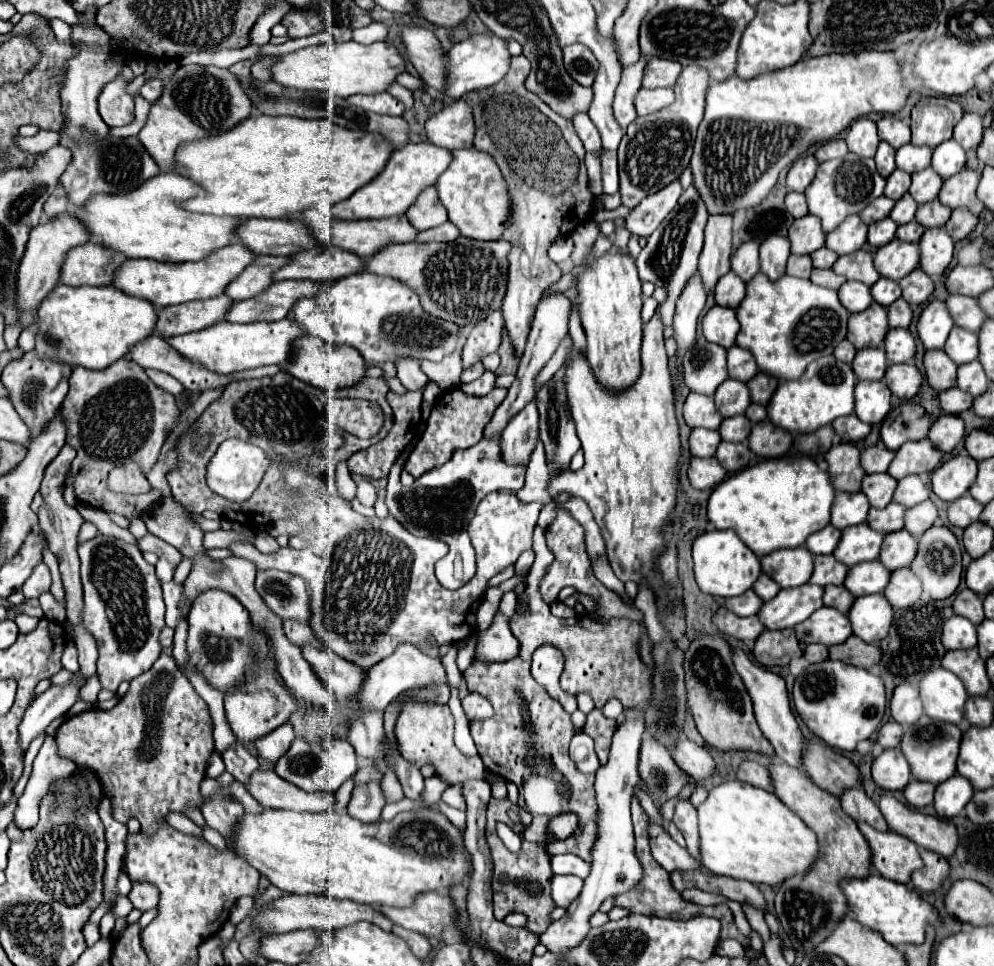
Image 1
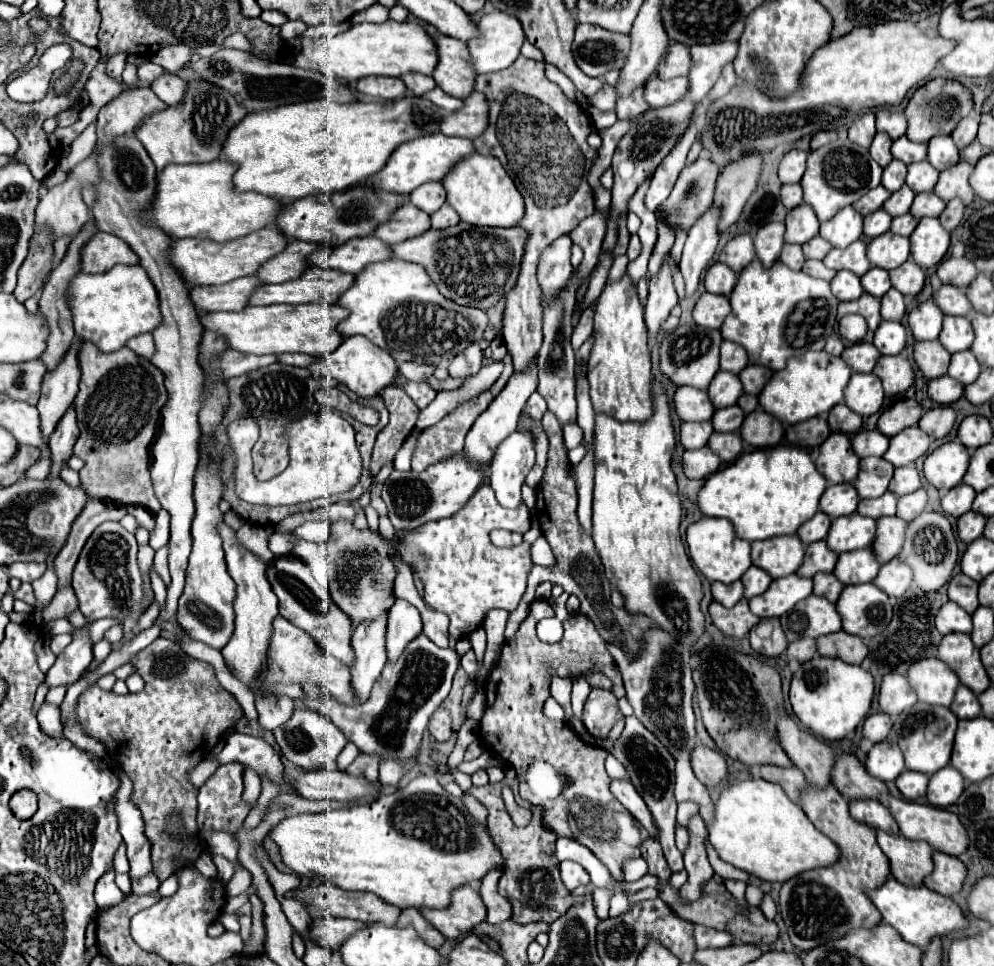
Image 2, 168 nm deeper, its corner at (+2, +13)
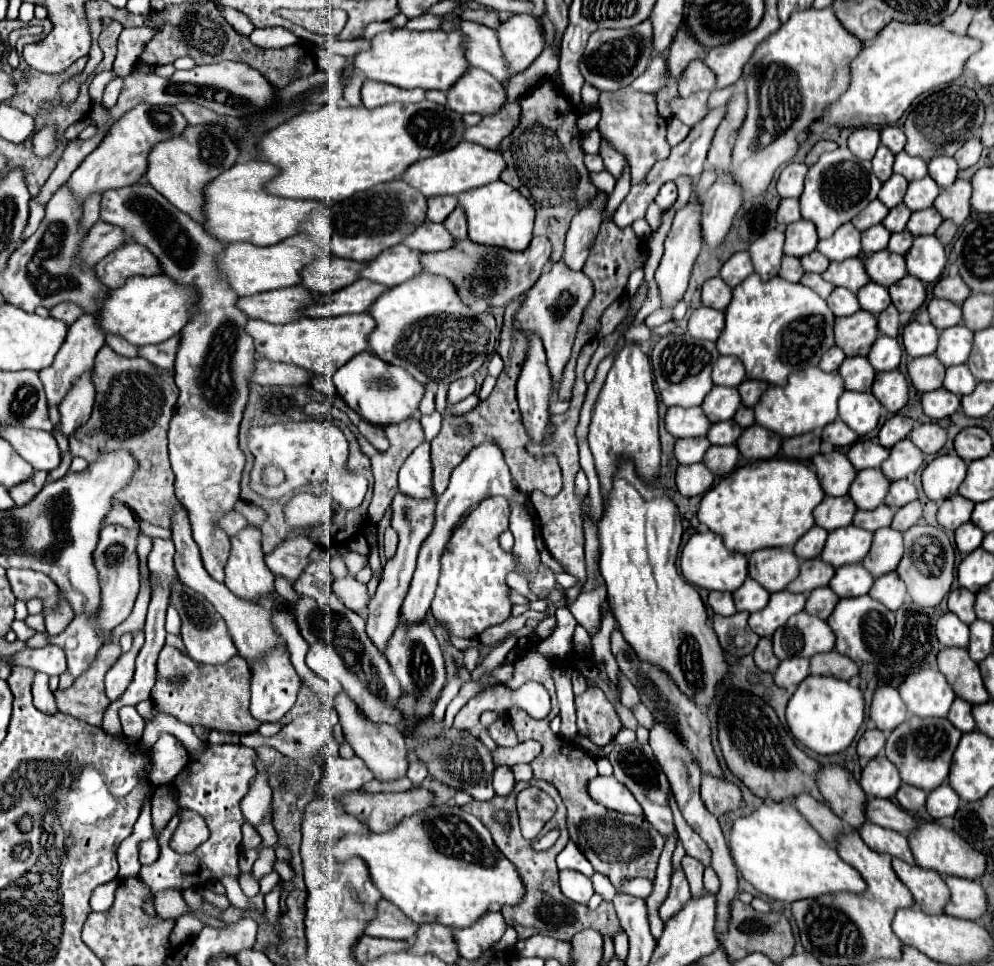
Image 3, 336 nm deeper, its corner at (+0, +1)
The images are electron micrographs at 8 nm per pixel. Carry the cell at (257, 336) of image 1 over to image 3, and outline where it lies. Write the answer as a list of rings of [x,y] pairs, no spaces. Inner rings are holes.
[[[348,314],[334,318],[302,318],[288,324],[270,324],[264,320],[248,320],[246,332],[254,338],[256,354],[274,362],[288,362],[308,368],[320,376],[332,376],[340,366],[368,348],[368,332],[376,328],[374,318],[364,314]]]

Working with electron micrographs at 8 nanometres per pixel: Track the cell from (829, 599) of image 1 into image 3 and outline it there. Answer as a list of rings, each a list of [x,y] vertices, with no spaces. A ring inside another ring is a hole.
[[[816,588],[816,590],[812,590],[810,594],[808,594],[808,598],[806,598],[806,612],[808,614],[812,614],[812,616],[818,616],[818,618],[822,618],[822,620],[826,620],[830,614],[832,614],[832,610],[834,610],[834,606],[838,604],[838,596],[830,590],[830,588]]]

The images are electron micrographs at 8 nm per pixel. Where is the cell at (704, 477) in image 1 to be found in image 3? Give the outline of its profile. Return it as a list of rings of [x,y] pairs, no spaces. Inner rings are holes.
[[[702,462],[690,466],[678,466],[676,470],[676,488],[682,496],[698,496],[712,488],[714,474],[704,468]]]

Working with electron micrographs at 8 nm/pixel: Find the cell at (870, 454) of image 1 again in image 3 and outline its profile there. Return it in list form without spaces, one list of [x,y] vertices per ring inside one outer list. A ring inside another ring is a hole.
[[[864,438],[864,440],[858,440],[856,444],[852,444],[846,456],[848,456],[848,460],[852,460],[856,470],[880,468],[880,464],[888,458],[888,450],[882,448],[878,442]]]

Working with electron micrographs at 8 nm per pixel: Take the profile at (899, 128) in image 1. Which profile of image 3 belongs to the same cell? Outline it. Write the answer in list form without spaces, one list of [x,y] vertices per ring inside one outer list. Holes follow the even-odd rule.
[[[884,126],[880,130],[880,142],[890,148],[892,154],[898,154],[904,150],[904,144],[906,144],[906,136],[902,132],[900,126]]]

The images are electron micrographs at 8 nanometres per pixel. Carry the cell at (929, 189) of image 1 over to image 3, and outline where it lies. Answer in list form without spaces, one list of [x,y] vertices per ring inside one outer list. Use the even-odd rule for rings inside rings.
[[[926,176],[922,180],[916,180],[916,182],[908,184],[908,192],[904,196],[904,204],[912,212],[918,212],[918,210],[930,208],[938,194],[940,194],[940,186],[930,176]]]

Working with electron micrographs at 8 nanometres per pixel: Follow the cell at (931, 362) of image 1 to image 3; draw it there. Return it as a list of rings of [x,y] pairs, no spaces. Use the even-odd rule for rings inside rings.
[[[924,356],[924,358],[914,358],[908,362],[908,378],[912,386],[922,394],[922,392],[932,392],[942,386],[944,372],[946,368],[936,360],[934,356]]]

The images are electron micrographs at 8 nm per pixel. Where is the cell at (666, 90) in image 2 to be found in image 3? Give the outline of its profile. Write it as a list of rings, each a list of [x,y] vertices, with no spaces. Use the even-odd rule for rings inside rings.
[[[696,92],[688,98],[676,98],[672,100],[672,112],[678,116],[684,124],[694,126],[708,114],[708,92]]]

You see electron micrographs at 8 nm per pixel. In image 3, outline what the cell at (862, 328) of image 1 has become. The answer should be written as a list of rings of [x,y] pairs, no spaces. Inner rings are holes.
[[[858,310],[852,316],[837,317],[834,337],[836,346],[841,348],[846,356],[868,356],[870,346],[878,338],[876,316],[866,310]]]

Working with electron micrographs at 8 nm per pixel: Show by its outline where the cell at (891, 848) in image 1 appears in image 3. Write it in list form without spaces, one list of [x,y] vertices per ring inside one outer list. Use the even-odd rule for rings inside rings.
[[[894,858],[892,868],[898,878],[912,892],[918,908],[926,914],[942,914],[944,906],[950,900],[950,888],[942,880],[942,876],[934,870],[926,870],[920,866],[908,866],[902,860]]]

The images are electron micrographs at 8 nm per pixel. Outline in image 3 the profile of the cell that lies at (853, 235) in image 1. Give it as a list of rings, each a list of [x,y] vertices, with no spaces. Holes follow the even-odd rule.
[[[850,222],[842,224],[830,238],[820,240],[816,248],[832,262],[854,258],[860,254],[860,232]]]

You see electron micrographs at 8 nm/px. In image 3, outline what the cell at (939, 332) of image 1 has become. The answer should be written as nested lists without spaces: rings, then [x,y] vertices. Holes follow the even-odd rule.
[[[912,320],[904,328],[902,344],[904,344],[904,350],[910,358],[920,358],[920,356],[934,354],[936,346],[938,346],[938,330],[930,322],[922,324],[918,320]]]

